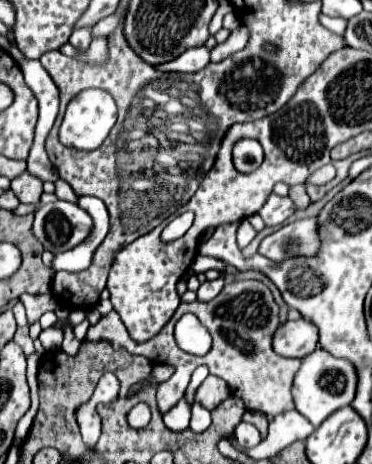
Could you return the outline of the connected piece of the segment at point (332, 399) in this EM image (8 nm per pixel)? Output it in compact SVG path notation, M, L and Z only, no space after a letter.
M316 348L316 352L302 358L302 366L298 368L294 376L294 404L296 410L312 422L314 428L318 428L334 410L348 406L354 400L356 392L356 376L354 366L348 360L328 356L328 352L322 352L322 348Z

